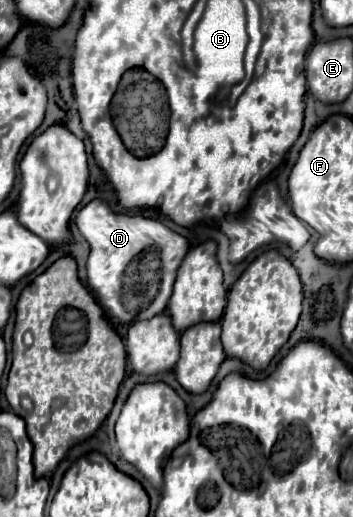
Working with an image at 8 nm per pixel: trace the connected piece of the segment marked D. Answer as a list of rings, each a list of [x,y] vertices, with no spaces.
[[[94,200],[88,206],[84,206],[78,212],[78,216],[76,216],[76,226],[78,226],[80,234],[90,244],[88,282],[86,282],[88,284],[88,290],[98,300],[98,304],[104,308],[104,312],[106,312],[108,318],[114,318],[114,320],[118,320],[122,324],[134,322],[132,314],[124,310],[122,300],[120,300],[120,296],[122,296],[122,276],[124,276],[126,266],[134,260],[134,256],[138,256],[140,252],[144,252],[148,248],[154,248],[160,254],[160,260],[162,260],[162,282],[160,282],[158,296],[146,308],[146,318],[152,318],[154,314],[162,314],[166,310],[168,300],[170,300],[170,294],[172,294],[176,270],[178,270],[182,258],[188,252],[188,242],[186,242],[184,236],[172,232],[162,222],[152,220],[152,218],[114,214],[102,200]]]

